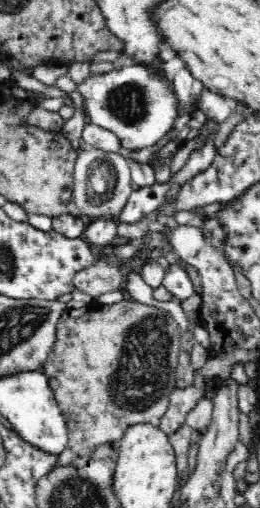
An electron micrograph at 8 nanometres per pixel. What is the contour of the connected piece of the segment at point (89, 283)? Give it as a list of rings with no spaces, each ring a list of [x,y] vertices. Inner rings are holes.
[[[102,259],[98,260],[95,266],[77,272],[73,282],[77,292],[83,292],[83,294],[96,299],[101,294],[122,289],[125,283],[124,279],[119,267]]]

